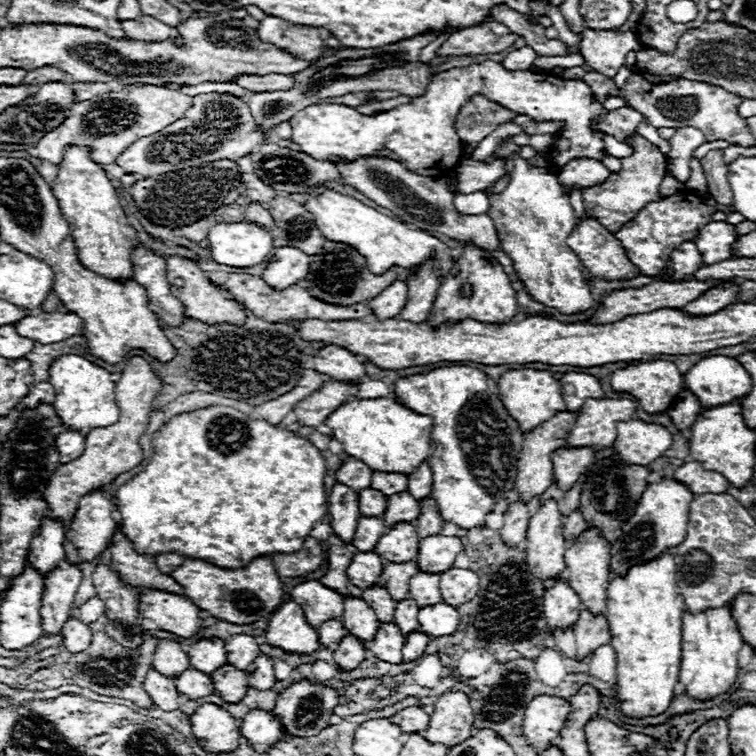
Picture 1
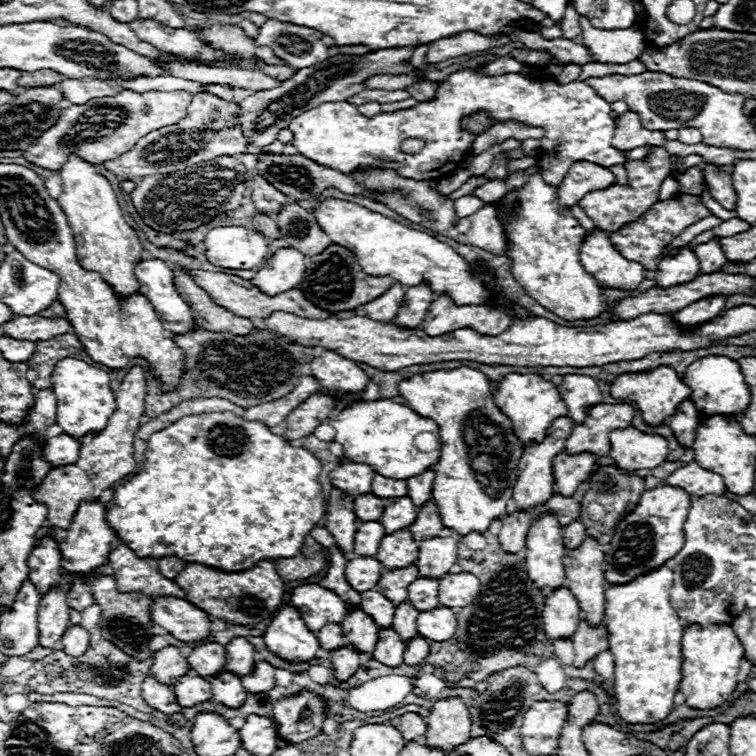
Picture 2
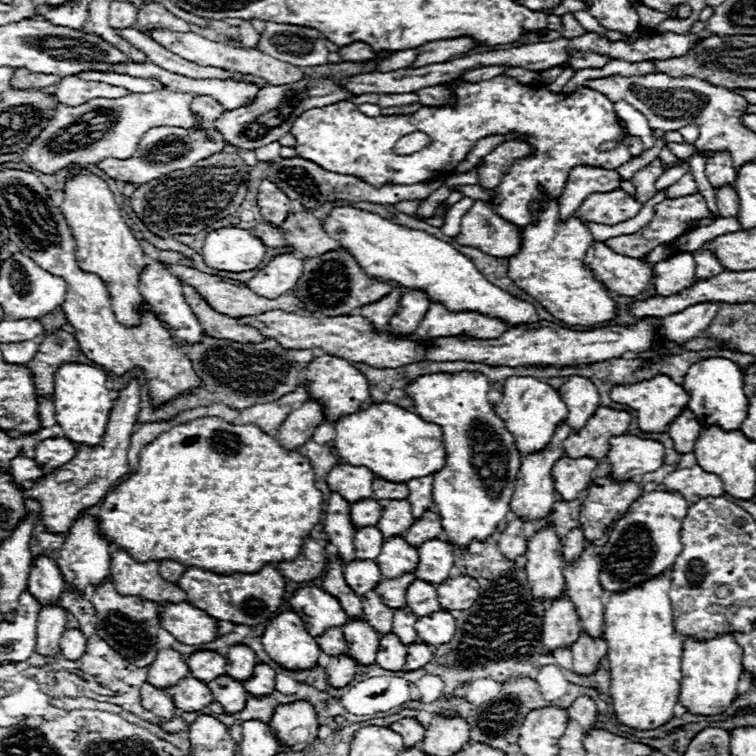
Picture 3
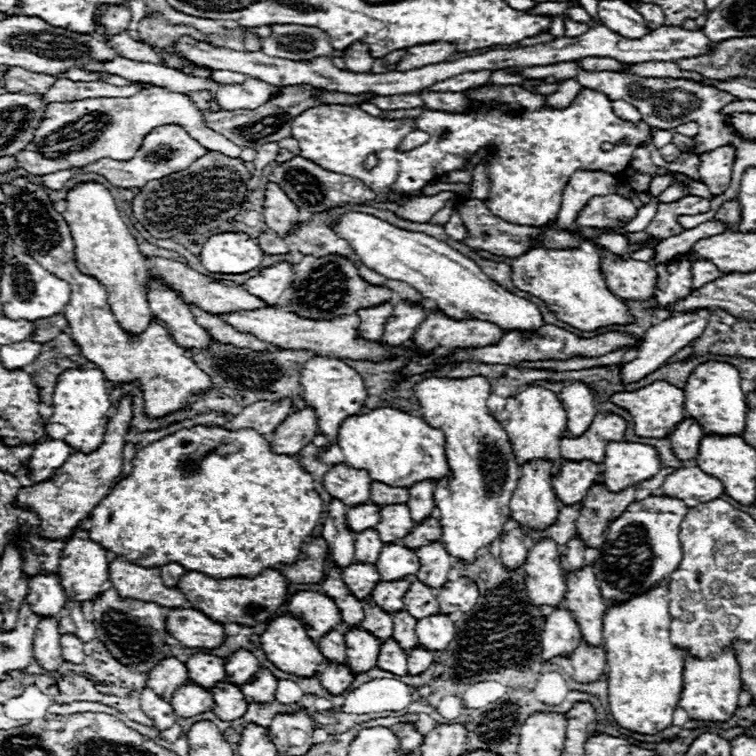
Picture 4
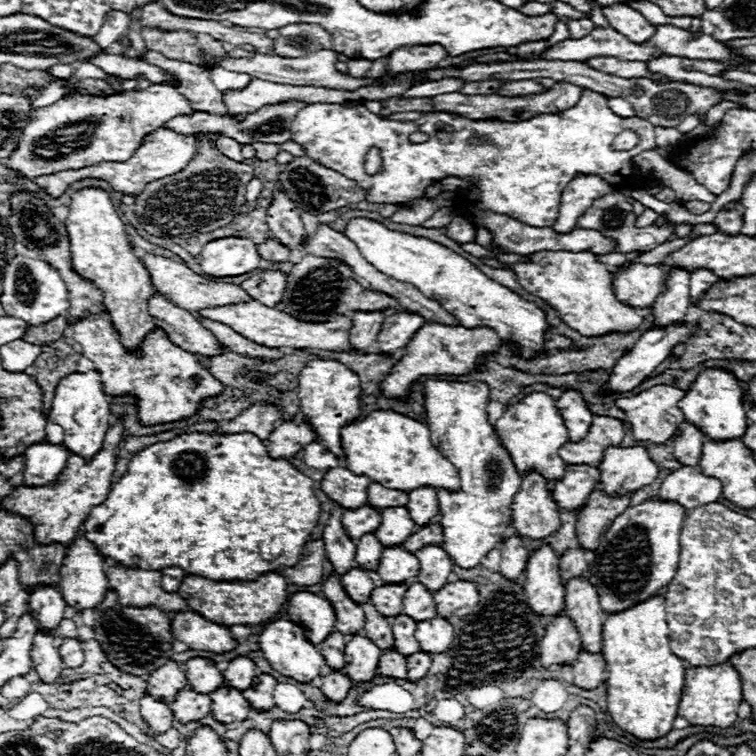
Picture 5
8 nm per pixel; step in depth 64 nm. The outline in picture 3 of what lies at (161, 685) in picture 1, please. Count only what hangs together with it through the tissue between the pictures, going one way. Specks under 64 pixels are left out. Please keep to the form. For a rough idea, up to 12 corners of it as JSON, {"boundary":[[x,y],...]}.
{"boundary":[[152,684],[140,688],[142,706],[158,718],[182,714],[172,696]]}

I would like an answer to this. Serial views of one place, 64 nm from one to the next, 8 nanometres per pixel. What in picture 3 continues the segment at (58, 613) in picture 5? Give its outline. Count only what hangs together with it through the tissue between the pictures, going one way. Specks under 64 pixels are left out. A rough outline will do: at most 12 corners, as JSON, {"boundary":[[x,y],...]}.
{"boundary":[[42,556],[30,568],[28,590],[40,606],[60,604],[64,578]]}

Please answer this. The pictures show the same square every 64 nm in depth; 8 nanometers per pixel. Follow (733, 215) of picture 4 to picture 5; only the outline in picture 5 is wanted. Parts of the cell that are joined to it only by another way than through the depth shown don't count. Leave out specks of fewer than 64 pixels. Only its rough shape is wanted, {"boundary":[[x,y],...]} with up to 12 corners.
{"boundary":[[742,208],[720,210],[712,224],[722,234],[740,234]]}

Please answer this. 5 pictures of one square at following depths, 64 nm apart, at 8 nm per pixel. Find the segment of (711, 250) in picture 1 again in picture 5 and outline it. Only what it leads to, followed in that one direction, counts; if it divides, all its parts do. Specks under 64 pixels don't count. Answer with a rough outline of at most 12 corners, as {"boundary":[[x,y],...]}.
{"boundary":[[710,270],[690,276],[692,302],[700,300],[718,282]]}

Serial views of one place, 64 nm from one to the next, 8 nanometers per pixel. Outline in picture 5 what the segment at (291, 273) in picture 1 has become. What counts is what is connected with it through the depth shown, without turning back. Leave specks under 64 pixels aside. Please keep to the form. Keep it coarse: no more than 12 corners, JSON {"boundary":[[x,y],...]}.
{"boundary":[[260,272],[240,288],[274,308],[286,288],[282,272]]}

